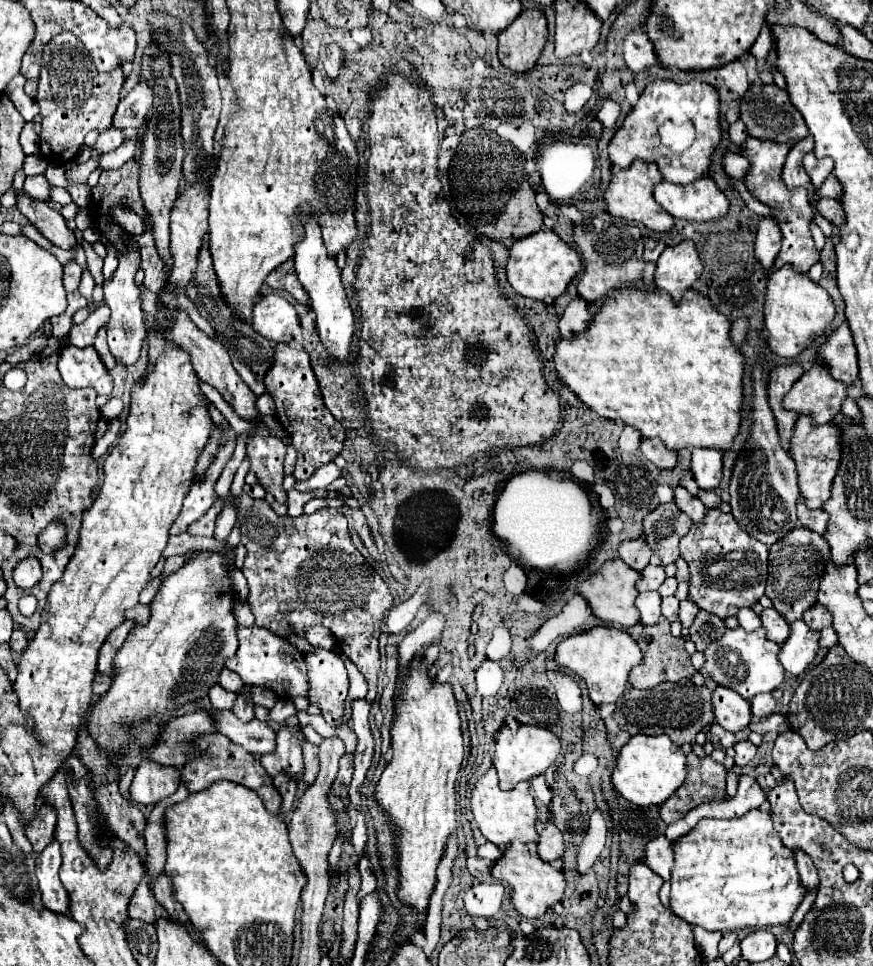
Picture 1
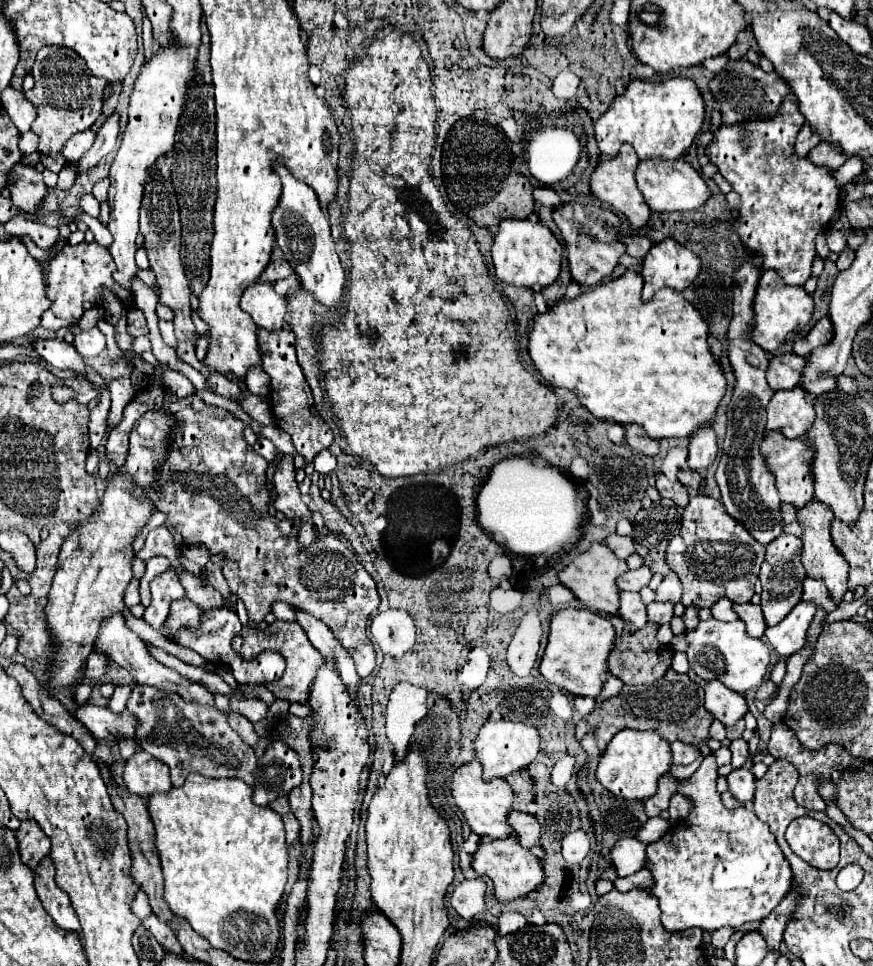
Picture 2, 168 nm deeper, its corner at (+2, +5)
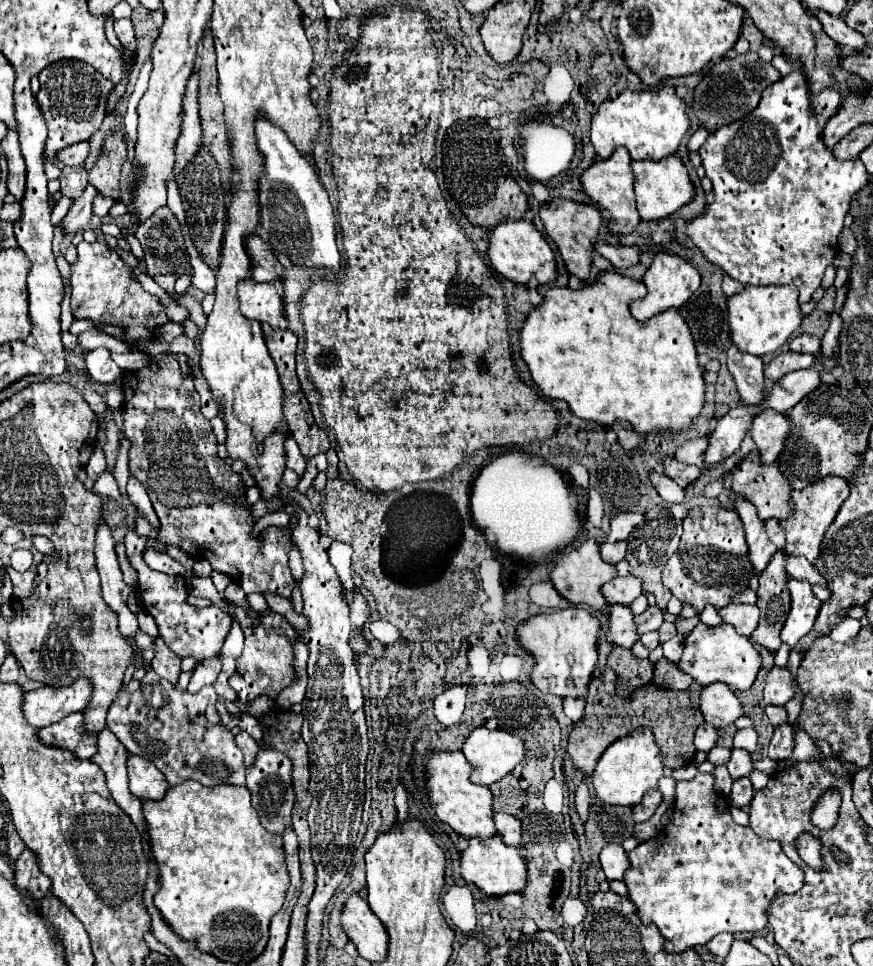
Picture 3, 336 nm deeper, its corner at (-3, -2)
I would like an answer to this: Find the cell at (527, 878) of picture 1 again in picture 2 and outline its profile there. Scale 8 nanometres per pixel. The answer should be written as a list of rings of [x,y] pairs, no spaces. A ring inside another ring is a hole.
[[[512,834],[504,840],[480,838],[478,850],[472,854],[472,868],[476,870],[476,874],[488,876],[494,882],[494,896],[502,902],[526,896],[544,882],[544,870],[540,866],[540,860],[528,848],[522,848]]]

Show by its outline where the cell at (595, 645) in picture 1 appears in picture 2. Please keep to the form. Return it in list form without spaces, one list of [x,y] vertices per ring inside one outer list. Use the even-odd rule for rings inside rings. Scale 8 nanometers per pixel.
[[[564,608],[550,618],[548,646],[540,660],[540,674],[560,690],[574,696],[596,698],[608,674],[608,654],[614,648],[614,628],[608,618],[598,616],[588,608]]]

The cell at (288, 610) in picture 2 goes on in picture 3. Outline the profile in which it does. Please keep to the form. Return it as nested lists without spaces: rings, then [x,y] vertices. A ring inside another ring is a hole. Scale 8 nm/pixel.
[[[257,593],[247,595],[247,601],[249,601],[249,605],[251,605],[253,611],[261,611],[261,613],[269,611],[269,605],[267,605],[267,601],[265,601],[263,595],[257,595]]]

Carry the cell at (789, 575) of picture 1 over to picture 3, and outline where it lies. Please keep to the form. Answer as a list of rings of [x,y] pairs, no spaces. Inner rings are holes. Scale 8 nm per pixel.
[[[779,549],[771,557],[769,565],[759,573],[757,607],[761,609],[761,619],[759,619],[759,627],[755,629],[751,641],[771,651],[777,651],[781,647],[779,633],[791,609],[791,597],[787,589],[789,573],[785,565],[787,565],[787,553]]]

